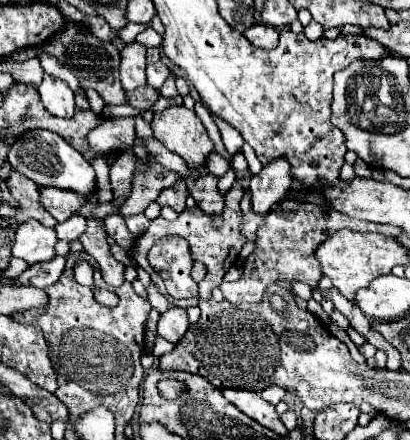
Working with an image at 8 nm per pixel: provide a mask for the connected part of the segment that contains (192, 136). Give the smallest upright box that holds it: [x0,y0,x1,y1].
[152,105,212,171]

